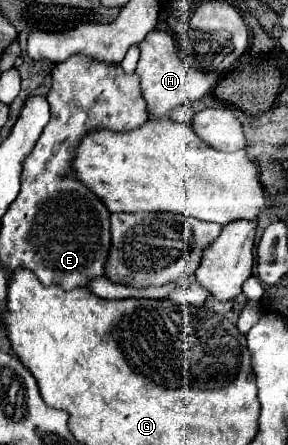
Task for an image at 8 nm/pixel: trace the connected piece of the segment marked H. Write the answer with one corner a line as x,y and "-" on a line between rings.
160,29
150,31
144,43
140,43
140,61
136,73
140,75
142,97
148,103
150,119
164,119
174,107
202,99
218,81
218,73
202,73
200,69
194,69
188,63
184,63
176,51
172,37

